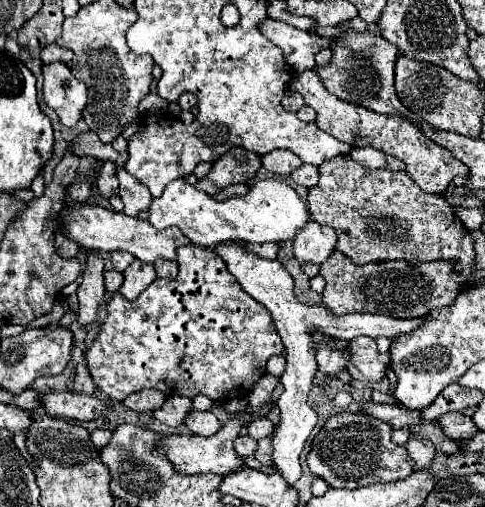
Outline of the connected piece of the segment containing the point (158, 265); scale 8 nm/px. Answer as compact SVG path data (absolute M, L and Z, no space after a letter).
M157 259L153 265L155 265L155 271L157 271L157 277L163 277L163 279L175 279L177 273L179 273L177 263L173 263L173 261Z

